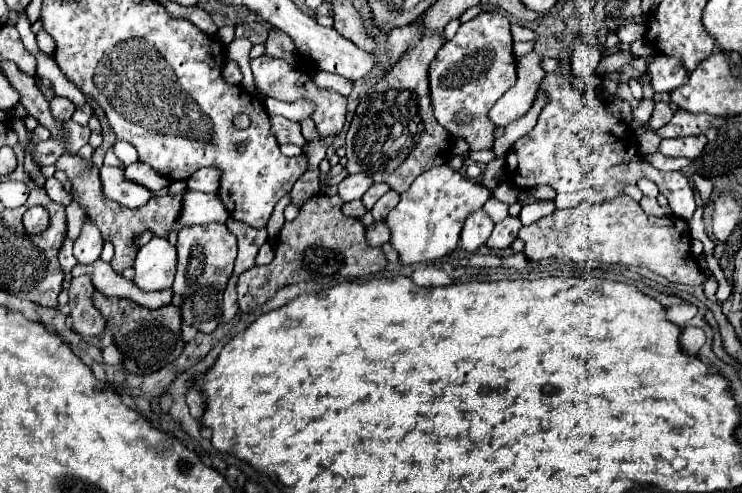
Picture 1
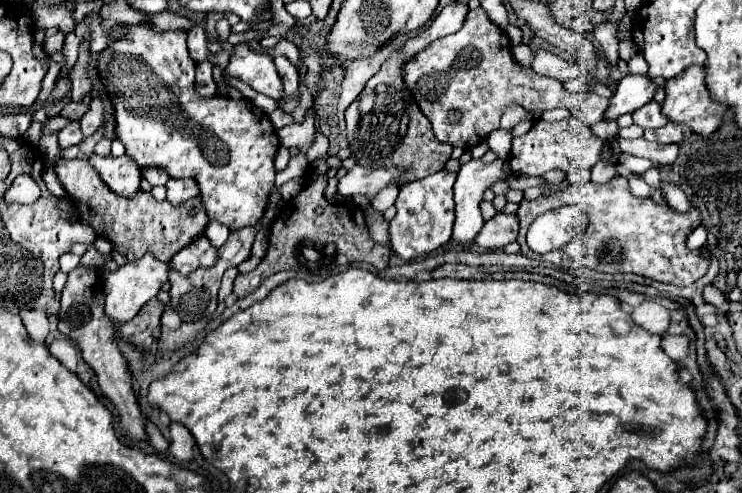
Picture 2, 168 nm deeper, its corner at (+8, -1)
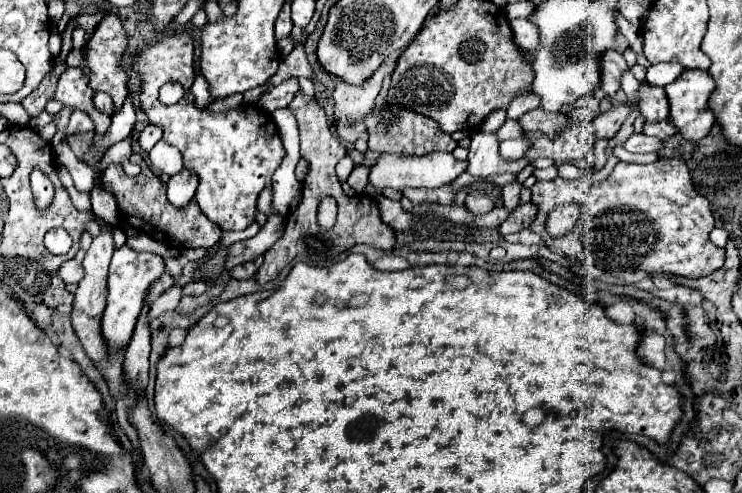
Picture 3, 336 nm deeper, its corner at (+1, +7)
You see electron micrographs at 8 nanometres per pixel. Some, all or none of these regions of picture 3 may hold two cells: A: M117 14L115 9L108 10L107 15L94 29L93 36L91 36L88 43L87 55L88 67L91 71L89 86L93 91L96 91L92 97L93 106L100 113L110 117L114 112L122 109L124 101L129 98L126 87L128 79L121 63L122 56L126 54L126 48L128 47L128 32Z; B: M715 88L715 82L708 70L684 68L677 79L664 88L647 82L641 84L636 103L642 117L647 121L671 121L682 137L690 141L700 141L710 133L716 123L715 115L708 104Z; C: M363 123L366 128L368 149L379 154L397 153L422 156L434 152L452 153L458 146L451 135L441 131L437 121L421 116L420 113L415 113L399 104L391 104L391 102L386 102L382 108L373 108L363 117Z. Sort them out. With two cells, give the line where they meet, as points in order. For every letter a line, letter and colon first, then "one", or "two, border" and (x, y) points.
A: two, border (96, 92), (105, 92), (110, 97), (114, 111)
B: two, border (664, 88), (668, 104), (668, 119)
C: one

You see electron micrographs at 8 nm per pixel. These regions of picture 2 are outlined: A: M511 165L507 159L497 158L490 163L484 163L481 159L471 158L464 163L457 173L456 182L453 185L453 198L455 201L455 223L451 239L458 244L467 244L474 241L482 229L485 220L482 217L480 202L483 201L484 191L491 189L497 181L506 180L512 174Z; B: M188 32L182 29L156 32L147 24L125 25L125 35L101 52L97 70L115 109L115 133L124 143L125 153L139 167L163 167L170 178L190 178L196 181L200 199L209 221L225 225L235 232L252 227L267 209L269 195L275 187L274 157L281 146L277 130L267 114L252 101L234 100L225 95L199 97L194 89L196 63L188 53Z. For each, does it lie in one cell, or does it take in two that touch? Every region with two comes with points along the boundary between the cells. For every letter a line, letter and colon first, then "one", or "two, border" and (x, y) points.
A: one
B: one

